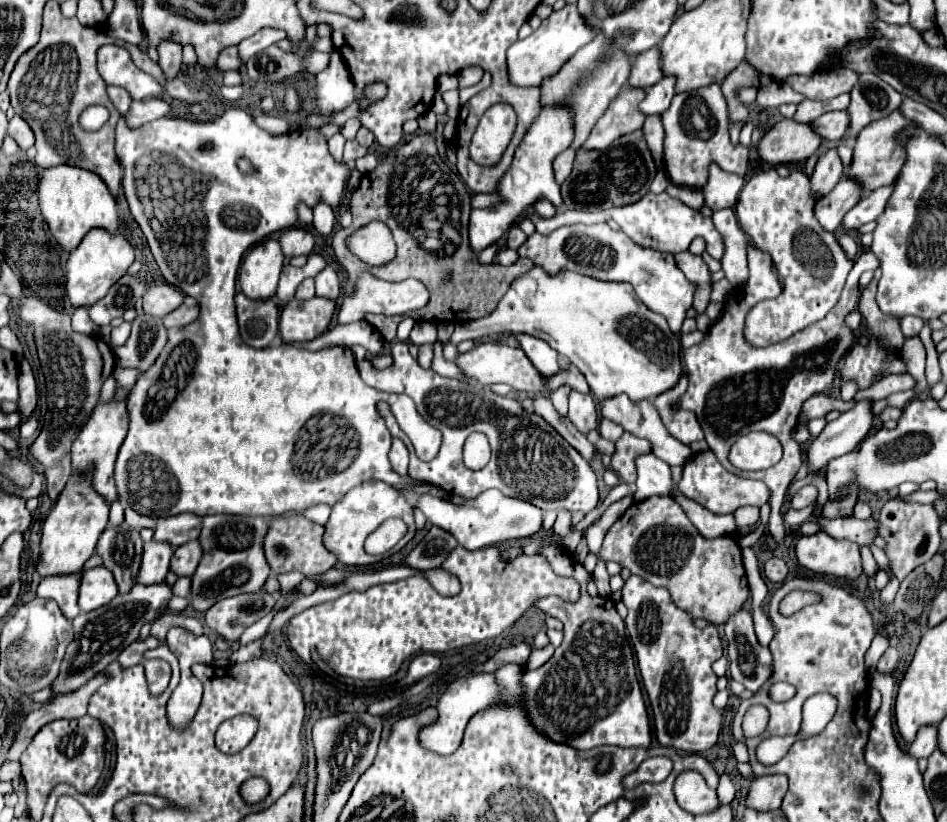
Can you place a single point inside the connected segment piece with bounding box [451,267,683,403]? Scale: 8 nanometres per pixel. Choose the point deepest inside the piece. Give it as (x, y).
(602, 328)

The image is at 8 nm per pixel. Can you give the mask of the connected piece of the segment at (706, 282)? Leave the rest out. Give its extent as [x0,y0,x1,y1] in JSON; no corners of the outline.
[675,251,711,313]

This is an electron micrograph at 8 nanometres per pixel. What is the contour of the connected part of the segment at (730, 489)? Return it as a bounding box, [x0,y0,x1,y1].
[677,451,769,514]

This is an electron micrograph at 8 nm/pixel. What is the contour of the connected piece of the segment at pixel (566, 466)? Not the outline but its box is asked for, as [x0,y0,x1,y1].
[357,343,597,513]

